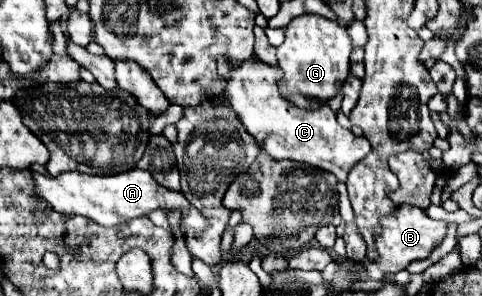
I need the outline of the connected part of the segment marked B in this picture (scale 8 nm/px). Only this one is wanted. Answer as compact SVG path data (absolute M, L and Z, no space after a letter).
M394 215L394 217L384 217L382 223L382 235L376 237L376 247L378 247L378 257L374 261L364 259L362 263L366 265L364 273L356 273L358 261L348 261L348 273L352 279L382 279L386 273L398 273L406 269L412 261L418 259L428 259L434 247L442 245L448 225L442 221L434 221L426 215Z

